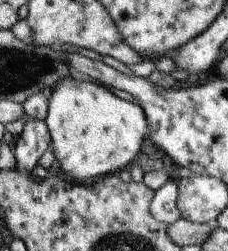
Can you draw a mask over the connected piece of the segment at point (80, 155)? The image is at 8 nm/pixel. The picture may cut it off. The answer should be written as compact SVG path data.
M77 75L62 79L52 90L48 101L47 116L44 120L51 131L51 143L54 145L56 161L60 169L72 179L71 181L84 184L90 183L90 179L98 175L117 174L138 157L142 141L150 129L146 127L147 114L138 103L118 99L108 86Z

